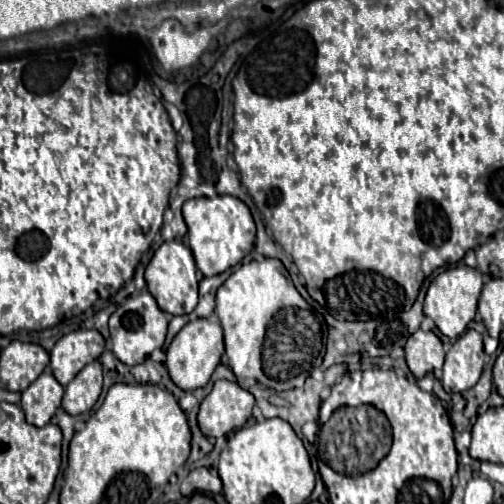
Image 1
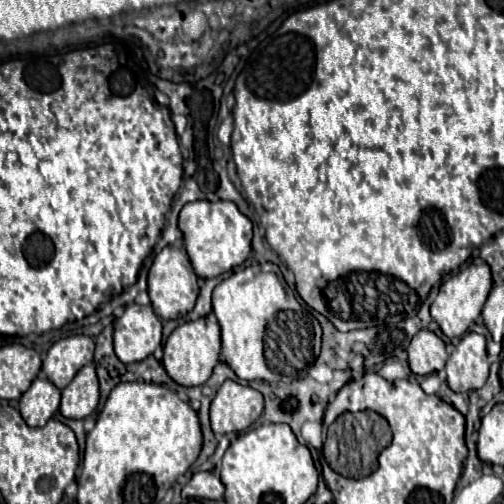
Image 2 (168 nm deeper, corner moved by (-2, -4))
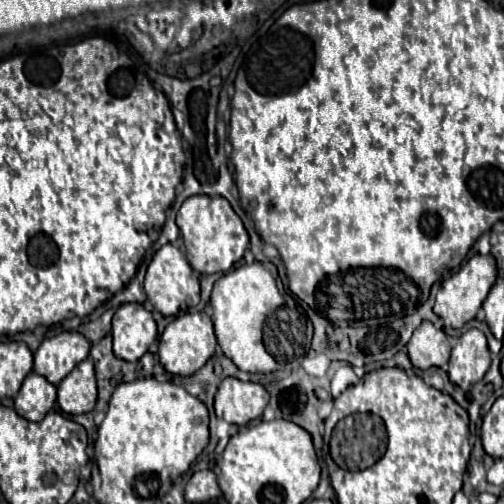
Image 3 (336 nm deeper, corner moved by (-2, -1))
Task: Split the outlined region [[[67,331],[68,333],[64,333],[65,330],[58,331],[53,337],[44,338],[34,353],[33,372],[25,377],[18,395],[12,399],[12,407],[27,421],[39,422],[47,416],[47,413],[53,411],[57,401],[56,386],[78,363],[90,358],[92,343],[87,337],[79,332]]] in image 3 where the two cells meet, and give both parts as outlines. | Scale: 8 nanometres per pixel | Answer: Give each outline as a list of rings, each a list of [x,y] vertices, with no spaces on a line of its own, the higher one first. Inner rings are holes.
[[[58,331],[53,337],[44,338],[34,353],[34,373],[43,375],[49,383],[58,386],[69,373],[90,358],[92,343],[79,332]]]
[[[29,373],[19,393],[12,399],[12,407],[24,419],[39,422],[56,407],[57,388],[39,373]]]

